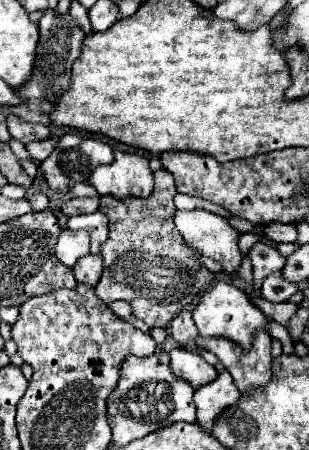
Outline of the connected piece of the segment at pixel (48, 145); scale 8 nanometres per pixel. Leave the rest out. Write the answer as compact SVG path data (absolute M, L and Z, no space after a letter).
M53 134L49 140L37 140L37 142L25 144L25 150L31 154L33 160L43 162L43 160L57 148L57 144L59 144L59 136Z

